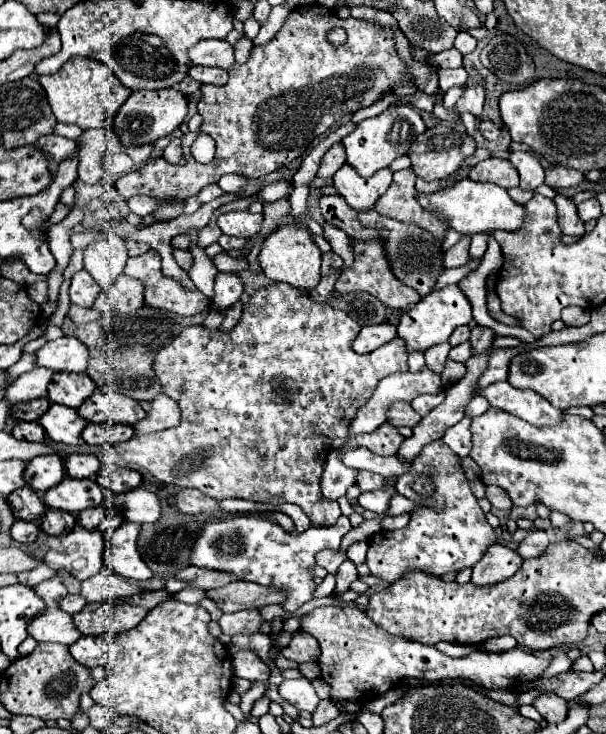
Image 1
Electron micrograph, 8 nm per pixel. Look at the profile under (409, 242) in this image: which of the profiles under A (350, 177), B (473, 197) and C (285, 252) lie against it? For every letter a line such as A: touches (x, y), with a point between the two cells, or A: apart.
A: touches (353, 207)
B: apart
C: apart

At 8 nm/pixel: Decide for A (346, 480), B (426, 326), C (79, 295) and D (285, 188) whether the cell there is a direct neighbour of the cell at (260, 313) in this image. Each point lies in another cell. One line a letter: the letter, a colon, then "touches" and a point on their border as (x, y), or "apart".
A: touches (320, 482)
B: touches (403, 342)
C: apart
D: apart

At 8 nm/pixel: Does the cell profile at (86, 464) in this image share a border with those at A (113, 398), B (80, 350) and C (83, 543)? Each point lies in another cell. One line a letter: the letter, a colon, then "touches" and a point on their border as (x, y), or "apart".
A: apart
B: apart
C: apart

